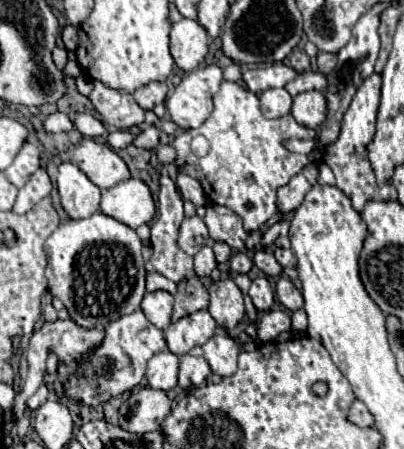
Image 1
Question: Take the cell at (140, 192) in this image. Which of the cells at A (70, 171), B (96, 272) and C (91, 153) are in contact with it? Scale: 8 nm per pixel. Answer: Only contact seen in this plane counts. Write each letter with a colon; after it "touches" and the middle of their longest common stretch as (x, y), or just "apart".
A: touches (100, 199)
B: touches (117, 219)
C: touches (116, 184)

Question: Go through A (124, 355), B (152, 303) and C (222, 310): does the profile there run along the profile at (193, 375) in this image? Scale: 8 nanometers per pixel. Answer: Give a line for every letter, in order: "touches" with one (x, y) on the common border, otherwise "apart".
A: apart
B: apart
C: apart

